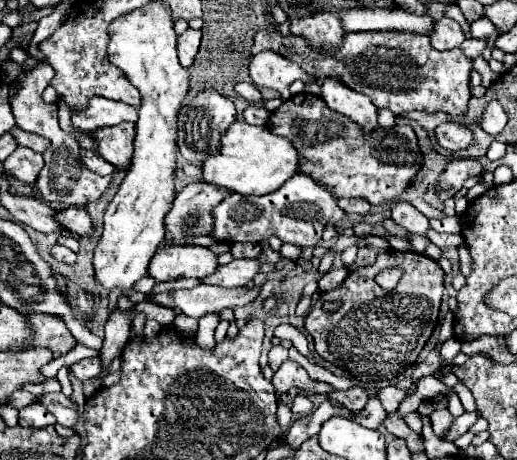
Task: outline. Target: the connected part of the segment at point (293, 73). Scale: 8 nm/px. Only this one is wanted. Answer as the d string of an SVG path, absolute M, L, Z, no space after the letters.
M271 50L259 52L257 56L251 58L249 74L259 88L275 88L275 90L279 90L284 100L290 98L289 84L295 80L303 80L303 76L307 76L299 68L299 64L295 64Z

